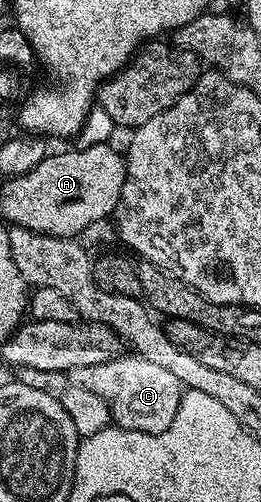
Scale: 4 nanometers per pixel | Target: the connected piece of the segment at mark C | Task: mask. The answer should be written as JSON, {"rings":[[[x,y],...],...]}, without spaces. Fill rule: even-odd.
{"rings":[[[120,354],[97,366],[76,368],[73,375],[78,384],[85,386],[85,390],[93,390],[109,406],[112,421],[118,427],[138,432],[169,430],[169,422],[177,415],[185,391],[172,372],[134,354]]]}

